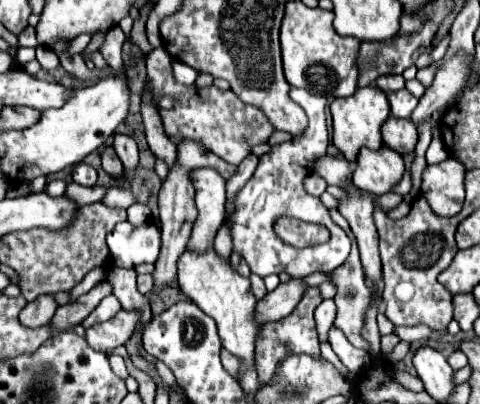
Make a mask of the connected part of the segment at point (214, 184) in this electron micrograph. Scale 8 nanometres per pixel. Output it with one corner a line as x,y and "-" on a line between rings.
200,167
192,169
190,181
196,189
196,207
198,207
198,219
192,229
192,237
188,241
188,247
194,251
204,251
214,243
214,235
218,227
224,223
224,203
226,203
226,191
224,191
224,179
216,169

